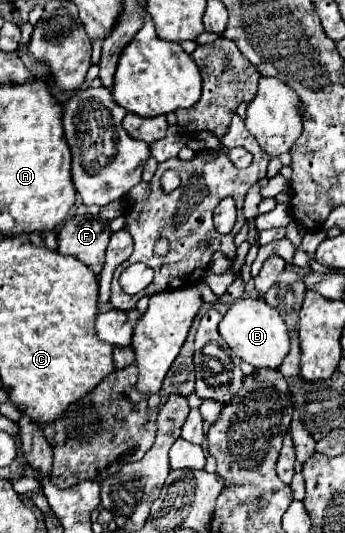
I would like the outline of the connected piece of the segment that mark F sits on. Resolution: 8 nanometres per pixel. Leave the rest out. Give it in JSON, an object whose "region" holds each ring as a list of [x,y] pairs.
{"region":[[[75,215],[65,221],[59,229],[59,253],[73,255],[81,263],[85,263],[95,277],[101,277],[101,269],[105,263],[105,249],[111,237],[109,221],[99,219],[97,215]]]}

